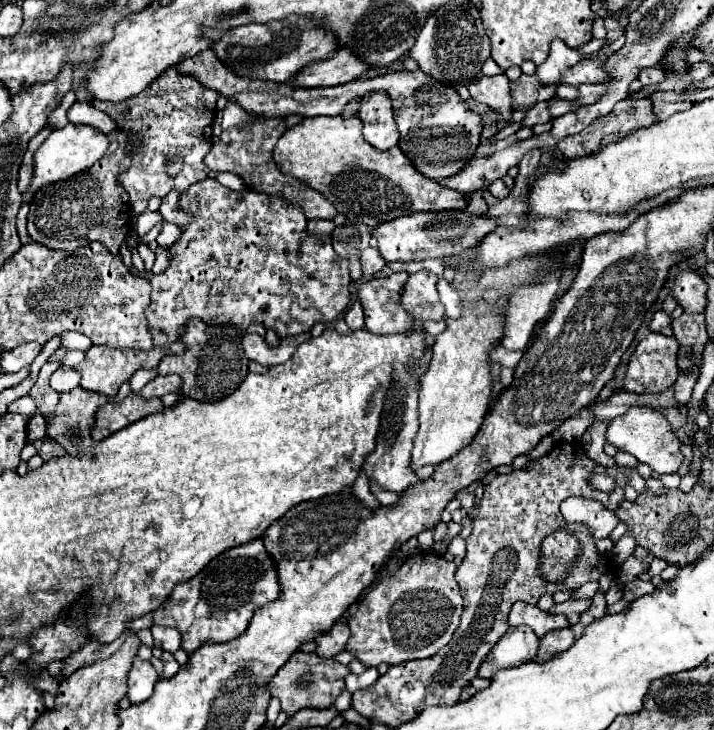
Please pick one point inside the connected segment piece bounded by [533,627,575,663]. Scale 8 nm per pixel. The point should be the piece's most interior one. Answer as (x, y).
(554, 642)

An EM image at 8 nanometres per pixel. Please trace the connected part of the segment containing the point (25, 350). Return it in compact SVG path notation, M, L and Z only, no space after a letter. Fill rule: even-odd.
M27 343L19 349L11 349L11 351L5 351L3 353L3 371L5 373L17 373L19 369L23 367L29 367L33 363L33 359L41 353L41 345L35 345L35 343Z

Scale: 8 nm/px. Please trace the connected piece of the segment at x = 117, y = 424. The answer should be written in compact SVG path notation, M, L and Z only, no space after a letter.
M129 393L129 397L125 397L121 403L117 405L103 405L103 409L99 409L99 413L95 415L95 429L93 429L93 439L101 441L109 435L113 435L115 431L151 415L163 411L163 403L161 399L143 399L139 397L139 393Z

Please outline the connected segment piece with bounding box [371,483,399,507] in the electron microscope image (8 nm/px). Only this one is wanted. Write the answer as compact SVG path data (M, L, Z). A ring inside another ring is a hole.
M371 483L371 493L373 493L375 499L377 499L381 505L385 505L385 507L393 507L393 505L397 505L397 501L399 501L399 495L397 495L397 493L385 491L385 489L379 487L377 483Z

